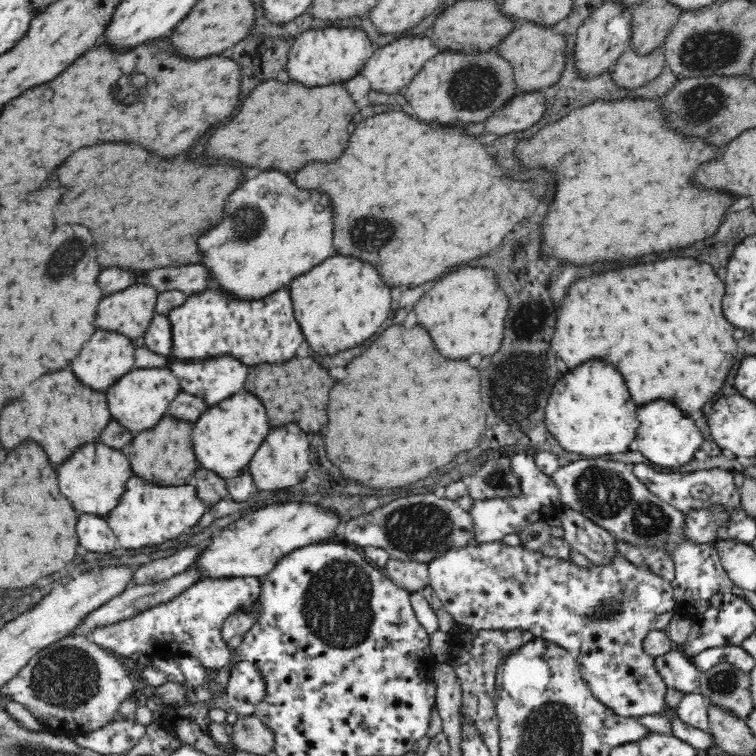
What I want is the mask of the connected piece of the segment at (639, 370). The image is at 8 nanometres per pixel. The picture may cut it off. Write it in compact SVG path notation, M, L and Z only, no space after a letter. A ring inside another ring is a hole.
M668 258L580 278L570 286L560 304L554 352L568 364L568 368L576 368L590 358L606 358L618 368L618 372L622 372L636 404L664 398L678 402L678 408L684 412L700 410L718 388L722 388L738 350L732 336L734 326L722 314L722 298L722 280L714 274L710 264L694 258Z

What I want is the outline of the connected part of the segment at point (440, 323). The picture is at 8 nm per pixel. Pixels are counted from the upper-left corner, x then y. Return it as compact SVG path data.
M460 268L428 290L414 312L418 316L418 324L422 324L432 336L436 348L446 358L468 358L472 354L490 356L500 350L504 338L504 320L510 302L506 294L496 284L496 276L490 268Z

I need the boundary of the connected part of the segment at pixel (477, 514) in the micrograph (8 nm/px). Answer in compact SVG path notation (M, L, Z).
M526 452L516 454L511 457L511 465L518 477L523 495L508 497L507 499L473 499L472 506L468 511L472 515L475 526L474 543L503 540L505 534L516 534L529 524L548 521L549 517L558 513L563 504L554 479L538 469L535 456L528 456Z

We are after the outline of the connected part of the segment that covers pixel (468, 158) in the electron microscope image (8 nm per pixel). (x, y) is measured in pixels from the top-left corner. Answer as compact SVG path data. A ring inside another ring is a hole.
M389 110L356 124L348 148L338 160L310 162L296 174L294 182L330 196L334 204L334 248L340 254L374 262L388 286L418 286L444 274L446 268L496 248L540 204L542 188L536 182L510 180L504 168L494 158L484 158L484 154L466 126L432 128L402 110Z

